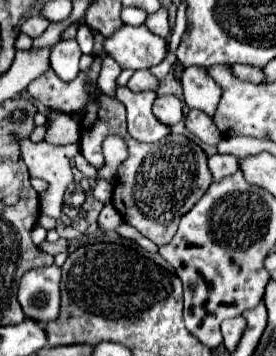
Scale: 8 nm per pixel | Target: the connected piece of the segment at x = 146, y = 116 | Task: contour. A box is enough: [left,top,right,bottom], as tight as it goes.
[115,86,171,143]

